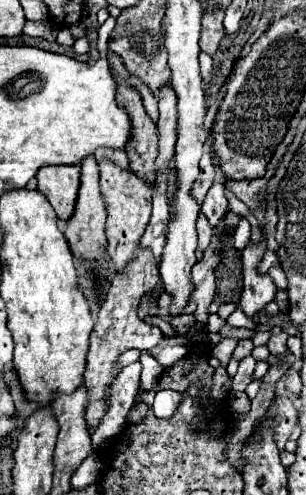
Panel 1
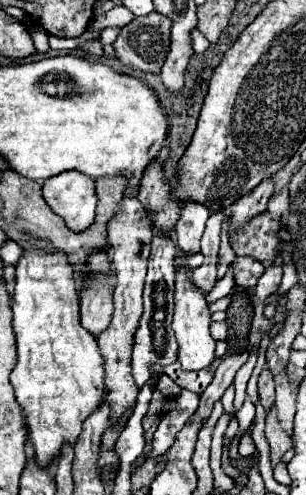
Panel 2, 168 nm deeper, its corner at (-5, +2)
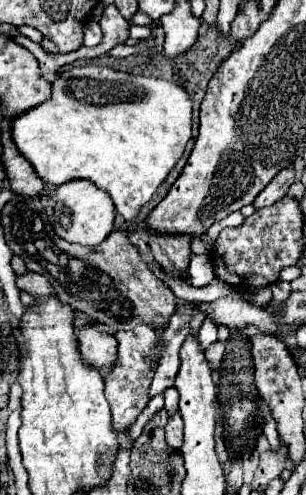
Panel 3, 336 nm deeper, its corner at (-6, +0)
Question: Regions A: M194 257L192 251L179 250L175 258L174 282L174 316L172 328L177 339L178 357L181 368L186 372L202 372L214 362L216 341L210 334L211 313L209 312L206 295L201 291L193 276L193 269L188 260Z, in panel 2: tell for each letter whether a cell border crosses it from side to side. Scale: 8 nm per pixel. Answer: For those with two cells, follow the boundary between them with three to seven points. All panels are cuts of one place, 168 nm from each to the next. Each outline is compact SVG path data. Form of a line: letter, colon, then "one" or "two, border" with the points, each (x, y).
A: one

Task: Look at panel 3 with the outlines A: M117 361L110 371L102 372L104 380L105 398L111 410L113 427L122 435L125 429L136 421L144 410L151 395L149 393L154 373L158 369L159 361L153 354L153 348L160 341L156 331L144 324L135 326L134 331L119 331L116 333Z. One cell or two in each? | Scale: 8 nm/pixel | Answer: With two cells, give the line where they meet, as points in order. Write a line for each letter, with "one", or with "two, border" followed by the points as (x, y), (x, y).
A: one

